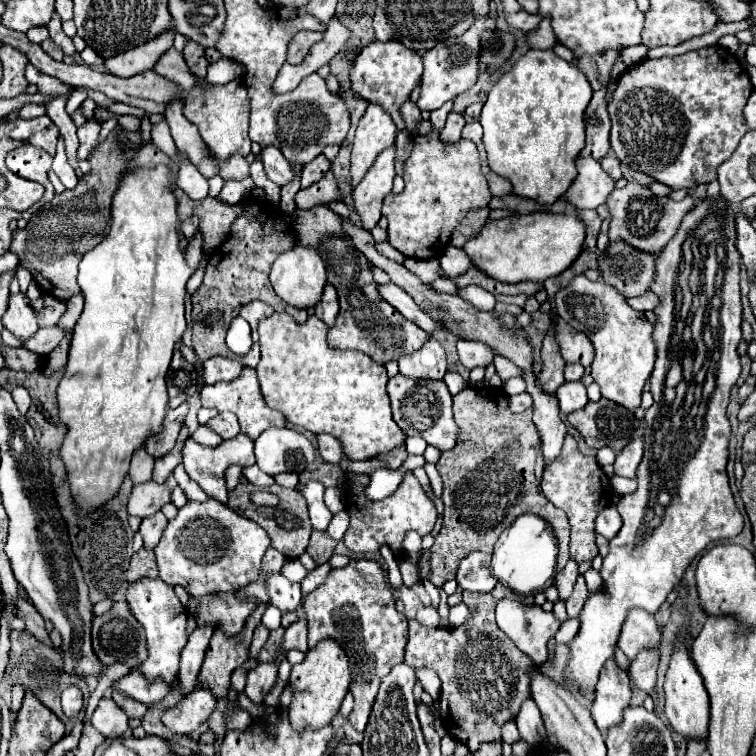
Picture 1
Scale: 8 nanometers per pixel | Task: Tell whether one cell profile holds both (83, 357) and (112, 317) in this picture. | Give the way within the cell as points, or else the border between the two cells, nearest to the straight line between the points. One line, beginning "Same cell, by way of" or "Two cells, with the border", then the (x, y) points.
Same cell, by way of (95, 335)

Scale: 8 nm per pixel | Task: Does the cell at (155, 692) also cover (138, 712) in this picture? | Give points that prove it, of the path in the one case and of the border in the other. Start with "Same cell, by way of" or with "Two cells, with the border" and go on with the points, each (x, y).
Two cells, with the border (112, 691), (124, 693), (126, 696), (129, 696), (130, 698), (137, 700), (138, 702), (149, 705)

